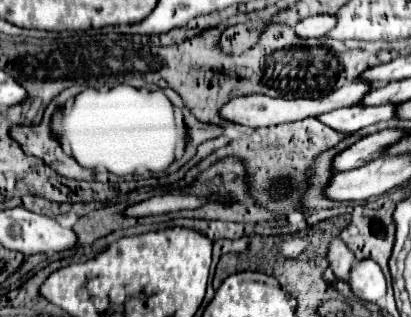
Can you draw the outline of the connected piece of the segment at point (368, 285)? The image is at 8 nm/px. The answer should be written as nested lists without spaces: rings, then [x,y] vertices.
[[[372,259],[356,261],[356,265],[350,271],[348,283],[354,295],[360,297],[362,301],[380,301],[386,295],[384,273],[380,265],[376,265],[376,261]]]

